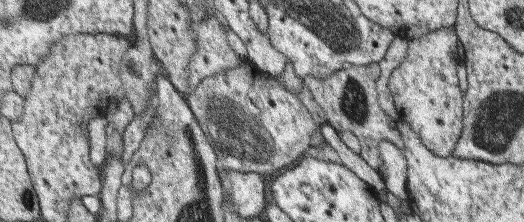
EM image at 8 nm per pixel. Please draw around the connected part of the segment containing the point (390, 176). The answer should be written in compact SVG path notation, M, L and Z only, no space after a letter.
M381 140L379 147L383 165L378 171L387 186L386 190L404 200L408 196L407 160L404 152L389 140Z

